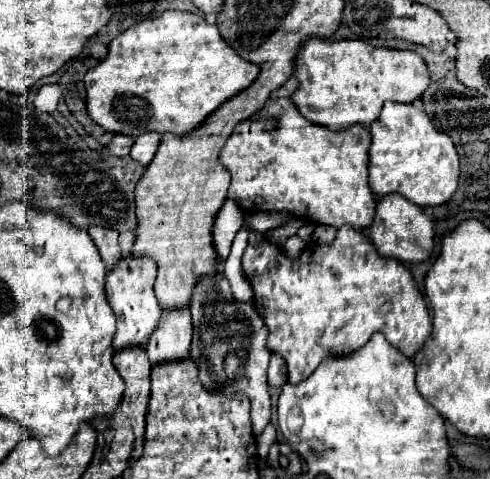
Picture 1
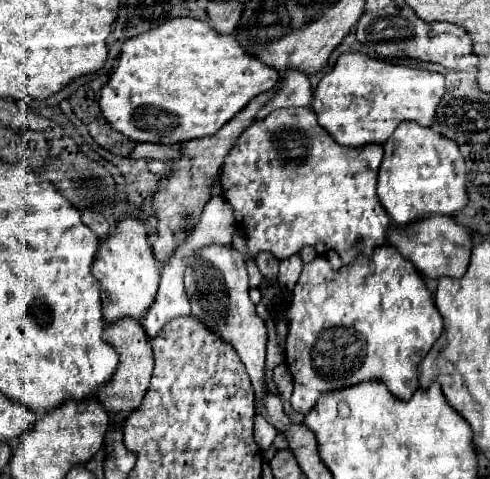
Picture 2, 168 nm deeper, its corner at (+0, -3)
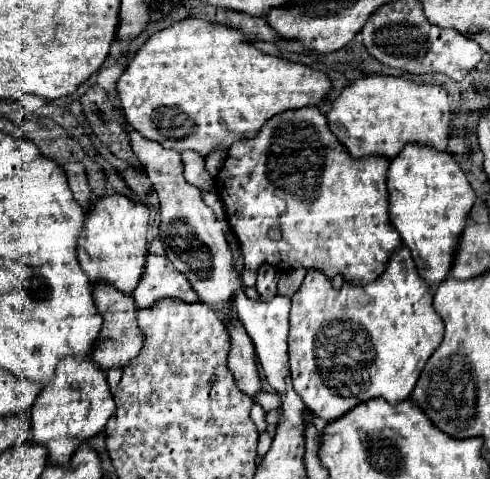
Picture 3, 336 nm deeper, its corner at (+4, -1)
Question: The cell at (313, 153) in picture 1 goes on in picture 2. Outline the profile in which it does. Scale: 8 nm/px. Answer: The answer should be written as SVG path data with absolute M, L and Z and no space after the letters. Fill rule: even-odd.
M310 107L278 109L278 113L272 113L268 119L254 121L228 153L224 171L220 175L222 195L234 207L234 217L246 233L252 259L262 251L284 259L292 253L298 253L304 245L316 245L316 241L322 241L326 251L336 249L344 263L352 263L358 253L370 257L374 247L386 243L390 217L376 197L380 161L382 145L364 145L362 149L348 149L338 145L318 125ZM268 123L276 123L278 131L268 129Z

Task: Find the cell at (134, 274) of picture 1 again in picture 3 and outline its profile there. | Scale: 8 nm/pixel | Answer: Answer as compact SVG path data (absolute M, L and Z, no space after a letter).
M120 193L102 195L92 201L86 211L86 221L82 237L76 239L76 257L82 271L90 277L92 283L106 281L112 283L122 293L132 293L140 281L146 251L146 229L148 229L150 211L146 205L136 203Z

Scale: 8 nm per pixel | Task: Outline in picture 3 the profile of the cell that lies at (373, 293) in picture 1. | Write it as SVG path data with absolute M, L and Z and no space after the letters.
M408 247L394 251L386 265L386 271L364 287L344 283L342 289L336 291L324 273L308 271L302 287L292 295L288 337L292 383L304 405L316 417L334 421L368 399L384 397L392 405L406 401L428 357L440 345L444 335L444 323L432 307L430 293L430 287L416 271L416 263Z

